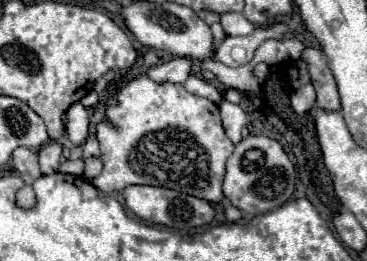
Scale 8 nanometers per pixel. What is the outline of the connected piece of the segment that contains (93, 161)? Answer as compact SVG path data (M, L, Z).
M88 158L88 160L86 160L86 170L84 170L84 176L82 176L82 178L92 180L92 178L98 176L100 172L102 172L102 162L100 162L100 158Z

